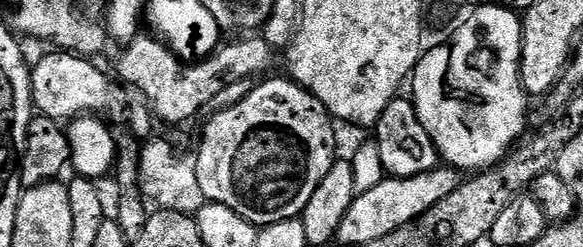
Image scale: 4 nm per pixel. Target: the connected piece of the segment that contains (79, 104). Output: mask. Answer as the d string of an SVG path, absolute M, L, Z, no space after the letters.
M62 49L52 50L52 55L47 55L39 64L31 67L31 97L33 107L38 114L47 115L51 119L60 121L70 121L80 117L107 117L112 111L113 114L119 115L123 111L123 102L126 101L127 95L122 91L122 86L114 87L107 80L107 75L99 67L94 67L92 60L87 57L80 57L74 53L68 53Z

